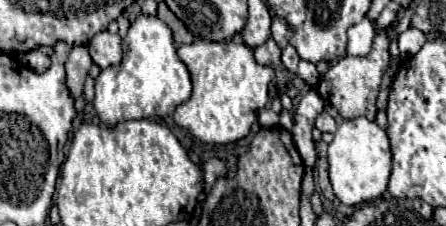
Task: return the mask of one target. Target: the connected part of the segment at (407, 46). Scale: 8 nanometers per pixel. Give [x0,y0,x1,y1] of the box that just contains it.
[398,27,426,57]

